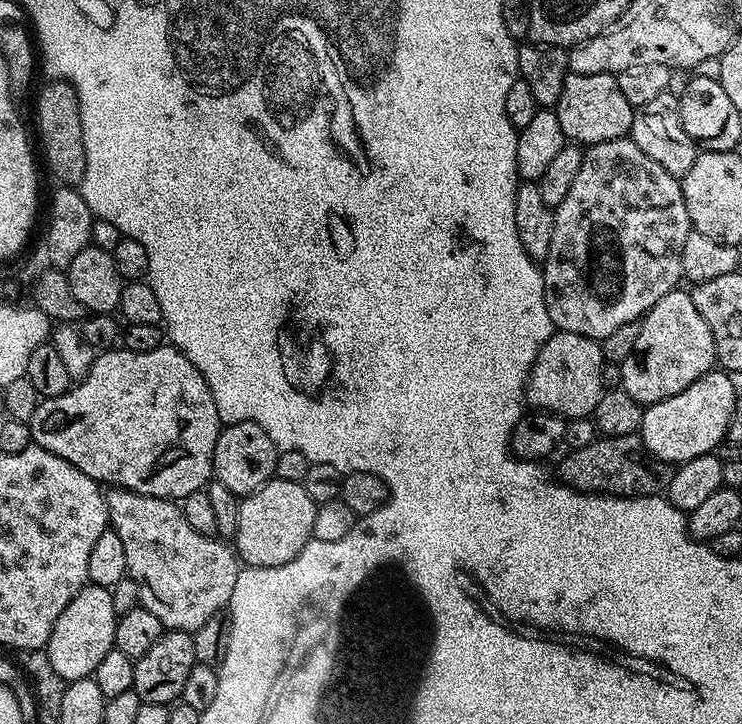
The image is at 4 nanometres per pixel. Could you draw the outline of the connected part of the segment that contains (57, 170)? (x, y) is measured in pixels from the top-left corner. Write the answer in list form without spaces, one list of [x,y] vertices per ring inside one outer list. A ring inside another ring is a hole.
[[[53,79],[40,92],[36,100],[36,128],[40,131],[40,148],[48,168],[64,186],[79,186],[86,174],[86,146],[80,121],[78,98],[72,85]]]

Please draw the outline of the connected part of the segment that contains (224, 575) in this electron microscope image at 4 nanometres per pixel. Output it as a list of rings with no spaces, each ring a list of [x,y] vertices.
[[[117,487],[107,493],[106,499],[111,531],[122,538],[128,575],[140,587],[140,604],[155,614],[168,630],[195,634],[203,624],[213,623],[215,616],[212,615],[219,608],[227,609],[234,594],[234,582],[241,570],[235,551],[229,545],[227,548],[223,539],[198,534],[198,530],[186,522],[179,503]]]

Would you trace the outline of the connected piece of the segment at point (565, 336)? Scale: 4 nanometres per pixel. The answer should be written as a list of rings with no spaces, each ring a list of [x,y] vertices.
[[[553,331],[543,341],[526,381],[526,400],[533,409],[554,412],[565,418],[588,418],[595,413],[606,391],[604,349],[601,341],[582,334]]]

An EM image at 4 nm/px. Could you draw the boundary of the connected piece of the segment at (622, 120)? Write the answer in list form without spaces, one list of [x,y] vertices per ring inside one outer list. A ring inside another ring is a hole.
[[[569,72],[562,86],[562,98],[558,98],[554,111],[558,118],[558,126],[562,126],[565,141],[575,142],[581,146],[623,140],[632,131],[634,109],[630,102],[626,102],[626,97],[611,72],[606,74]]]

